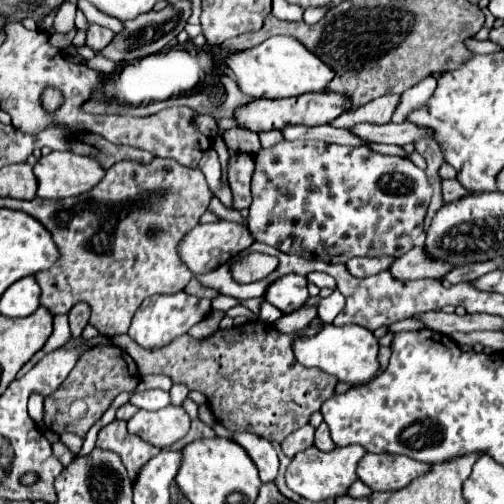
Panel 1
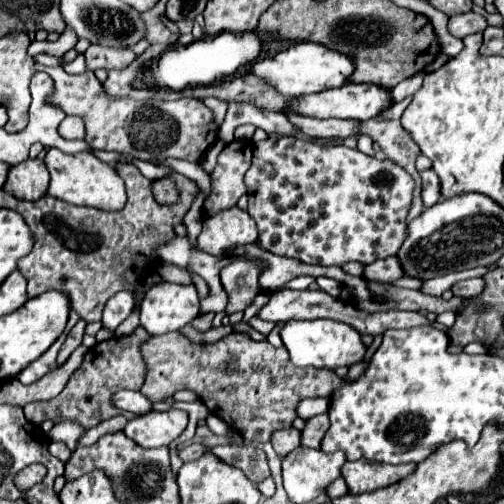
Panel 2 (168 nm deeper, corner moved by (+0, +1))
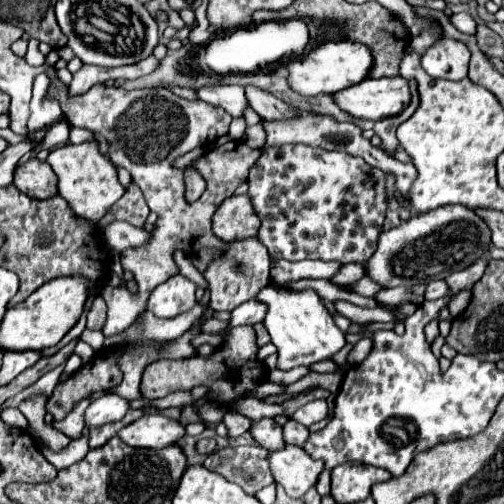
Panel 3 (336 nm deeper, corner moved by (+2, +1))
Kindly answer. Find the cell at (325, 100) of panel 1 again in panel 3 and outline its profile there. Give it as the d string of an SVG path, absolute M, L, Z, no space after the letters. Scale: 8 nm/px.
M404 77L364 79L334 95L336 103L352 117L384 119L398 115L410 103L410 87Z

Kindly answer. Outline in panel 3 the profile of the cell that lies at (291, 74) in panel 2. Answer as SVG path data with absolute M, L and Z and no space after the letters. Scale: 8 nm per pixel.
M330 41L322 43L316 49L312 49L302 59L294 59L288 63L290 69L290 87L302 95L320 95L320 93L338 93L346 87L352 87L354 83L368 77L370 69L374 65L372 51L356 41Z

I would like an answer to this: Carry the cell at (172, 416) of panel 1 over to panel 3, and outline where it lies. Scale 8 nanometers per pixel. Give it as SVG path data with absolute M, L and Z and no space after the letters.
M144 415L142 419L118 431L118 437L130 447L162 449L184 437L184 425L166 415Z

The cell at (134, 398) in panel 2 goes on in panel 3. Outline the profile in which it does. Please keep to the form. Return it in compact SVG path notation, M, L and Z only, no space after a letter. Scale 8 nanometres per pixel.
M102 395L90 403L90 407L84 411L84 427L94 429L106 423L120 421L126 411L130 409L128 401L120 395Z

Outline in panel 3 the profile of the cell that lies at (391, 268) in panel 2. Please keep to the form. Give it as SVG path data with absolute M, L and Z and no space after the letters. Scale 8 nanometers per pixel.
M348 263L348 265L340 267L340 271L330 279L330 283L348 285L348 283L354 283L354 281L362 279L364 275L366 275L366 269L362 267L362 263Z

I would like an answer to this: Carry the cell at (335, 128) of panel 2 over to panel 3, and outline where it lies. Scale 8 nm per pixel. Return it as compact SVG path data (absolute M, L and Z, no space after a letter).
M244 85L244 93L246 93L246 99L248 99L250 107L262 119L282 119L282 115L286 115L286 111L290 111L290 103L280 101L278 97L274 97L272 93L268 93L260 87Z

